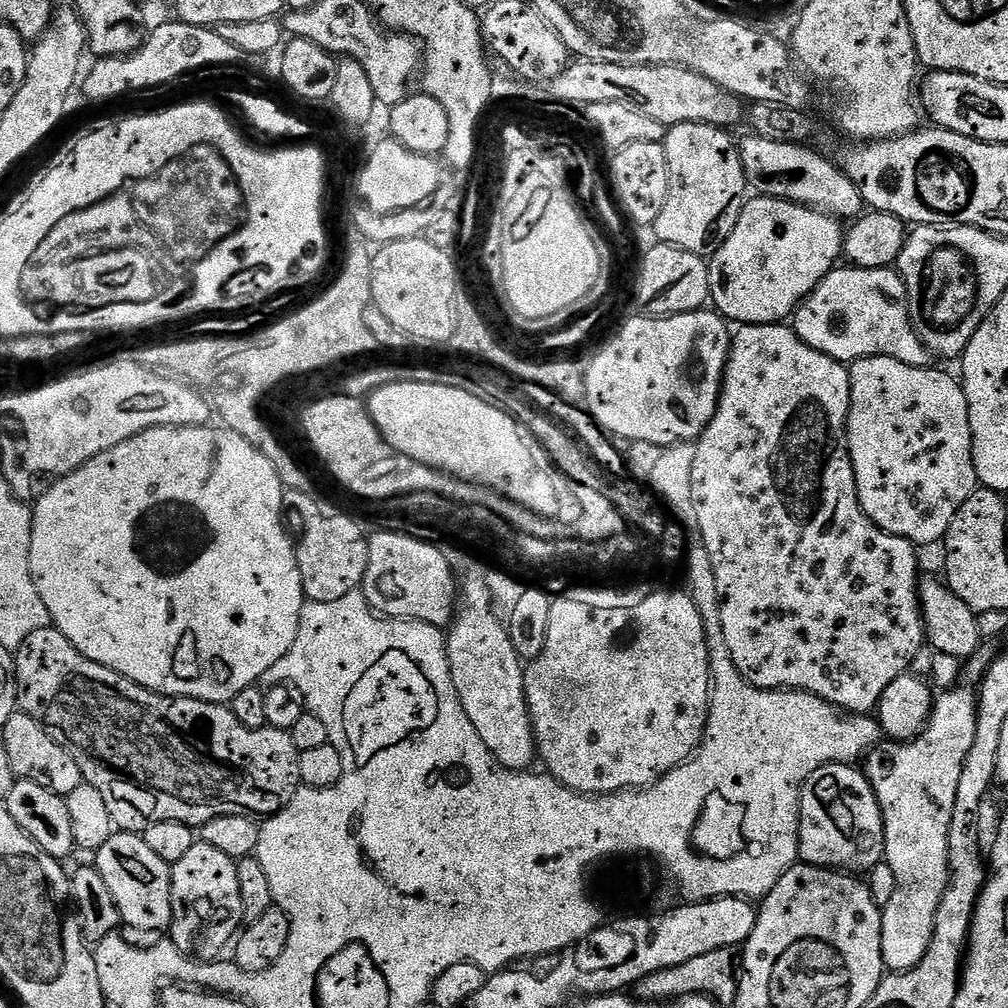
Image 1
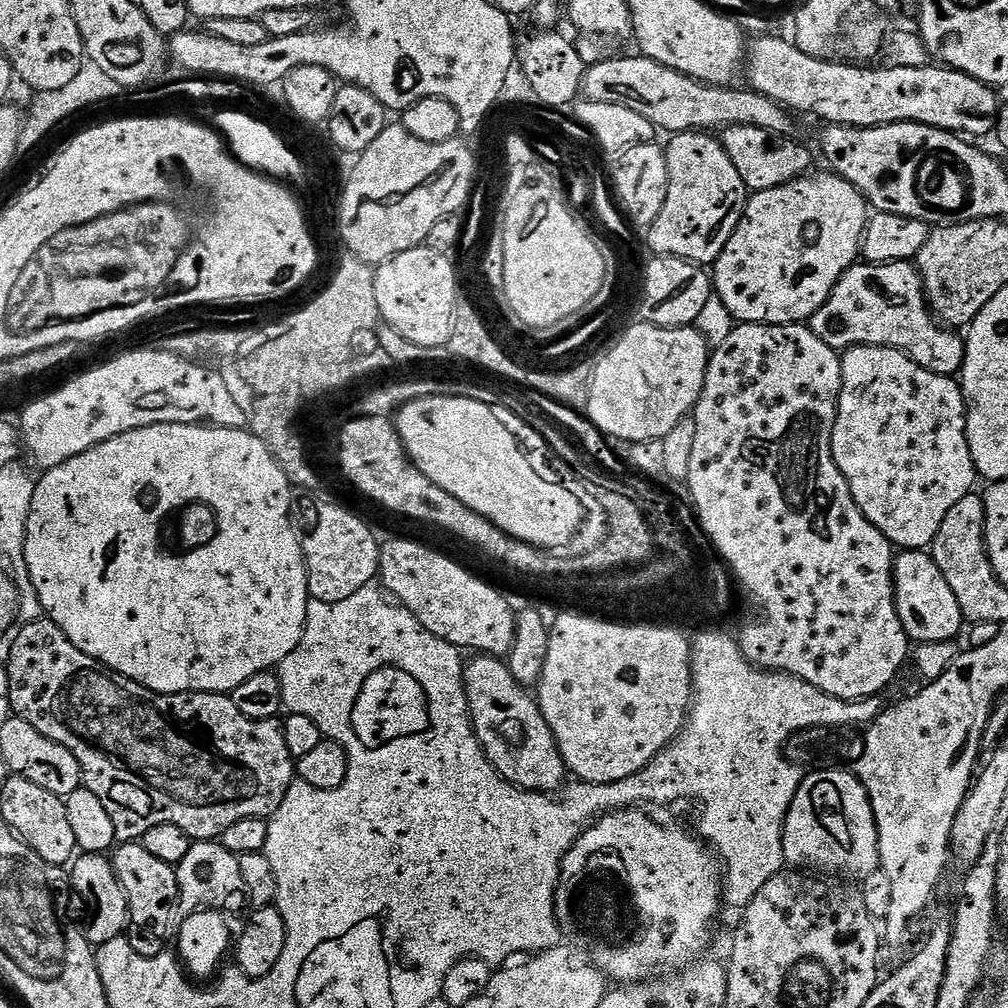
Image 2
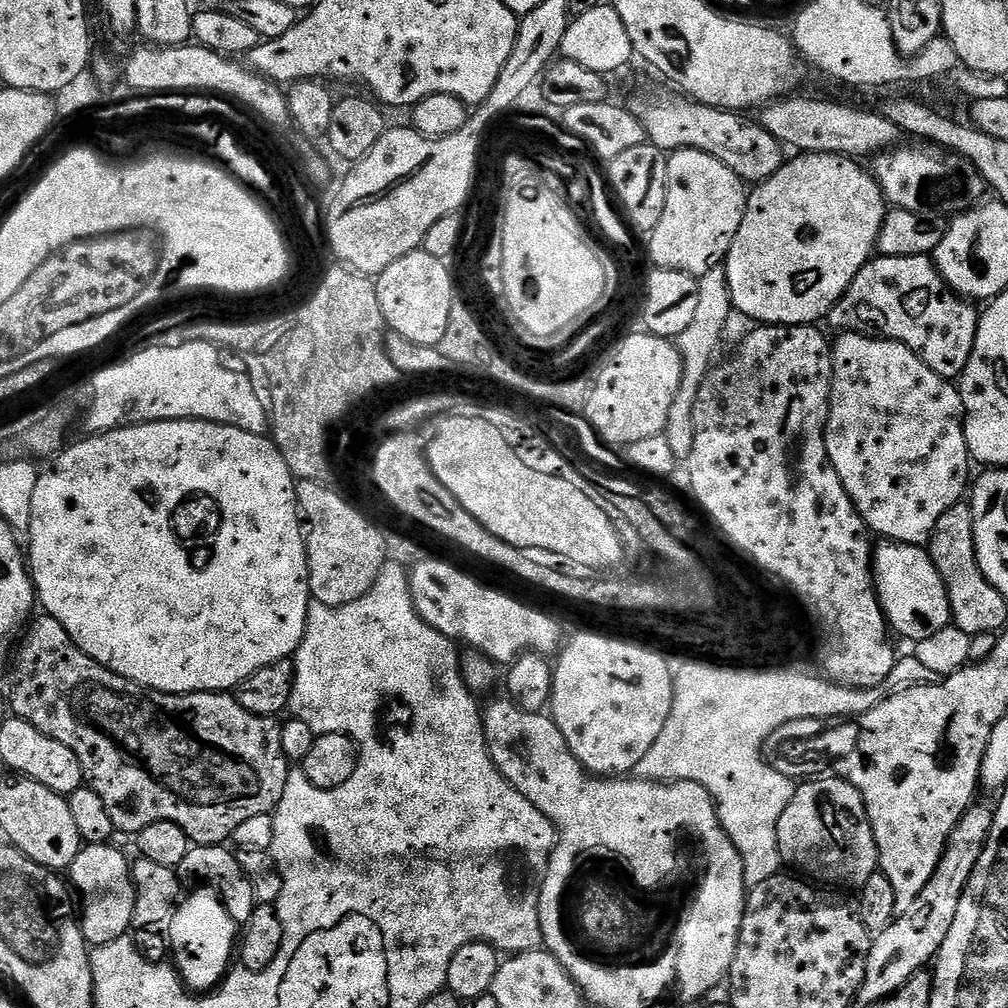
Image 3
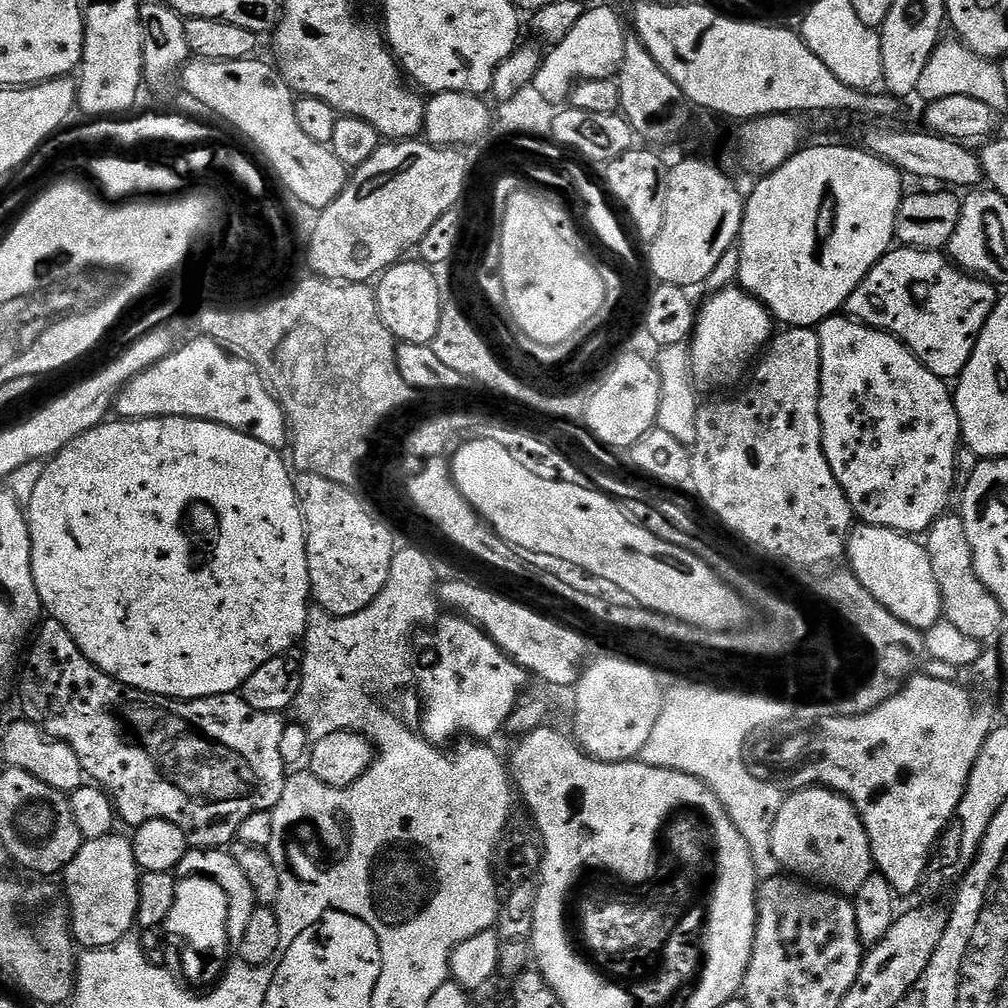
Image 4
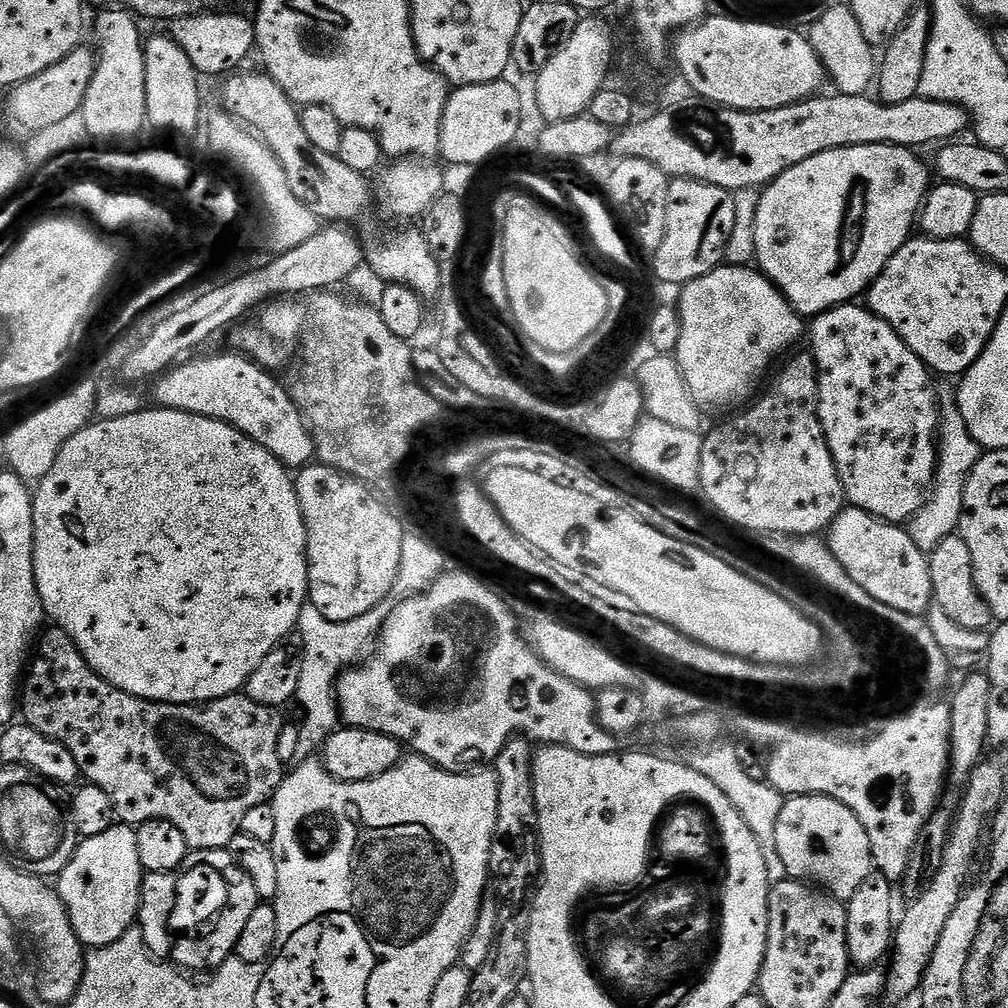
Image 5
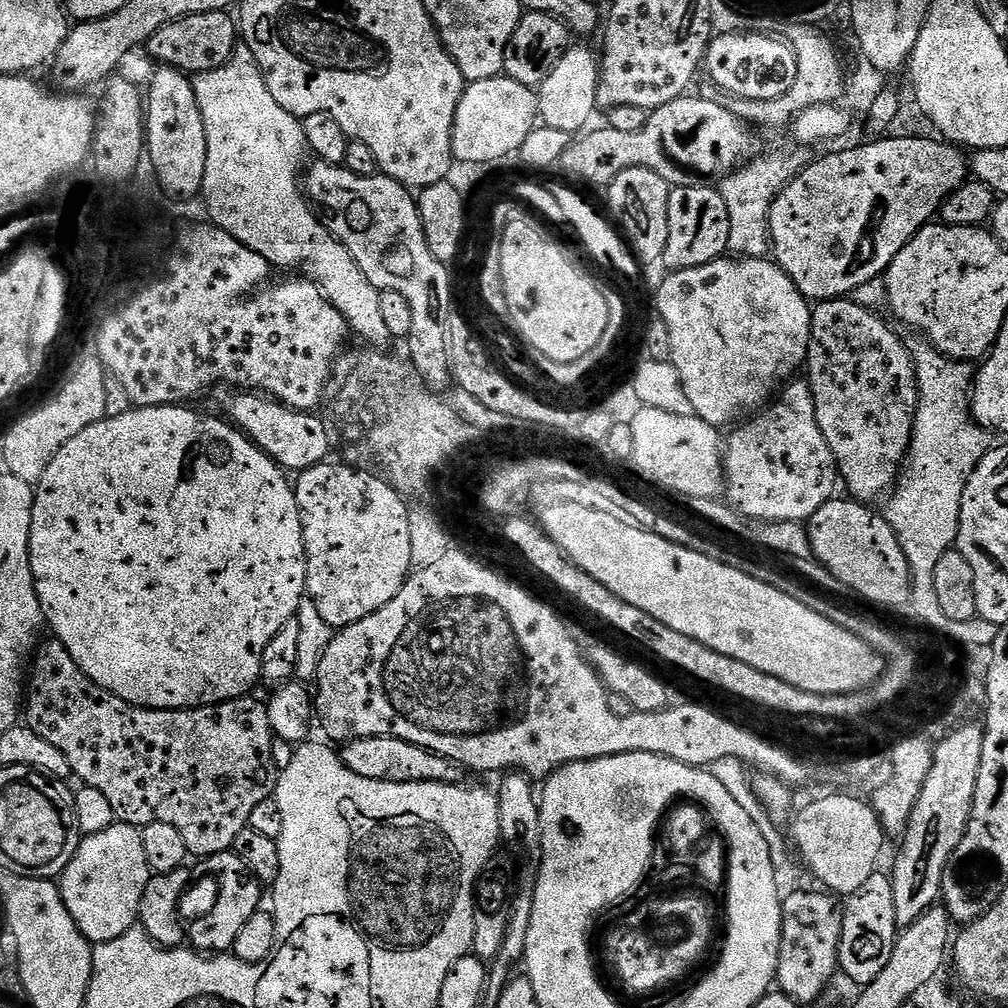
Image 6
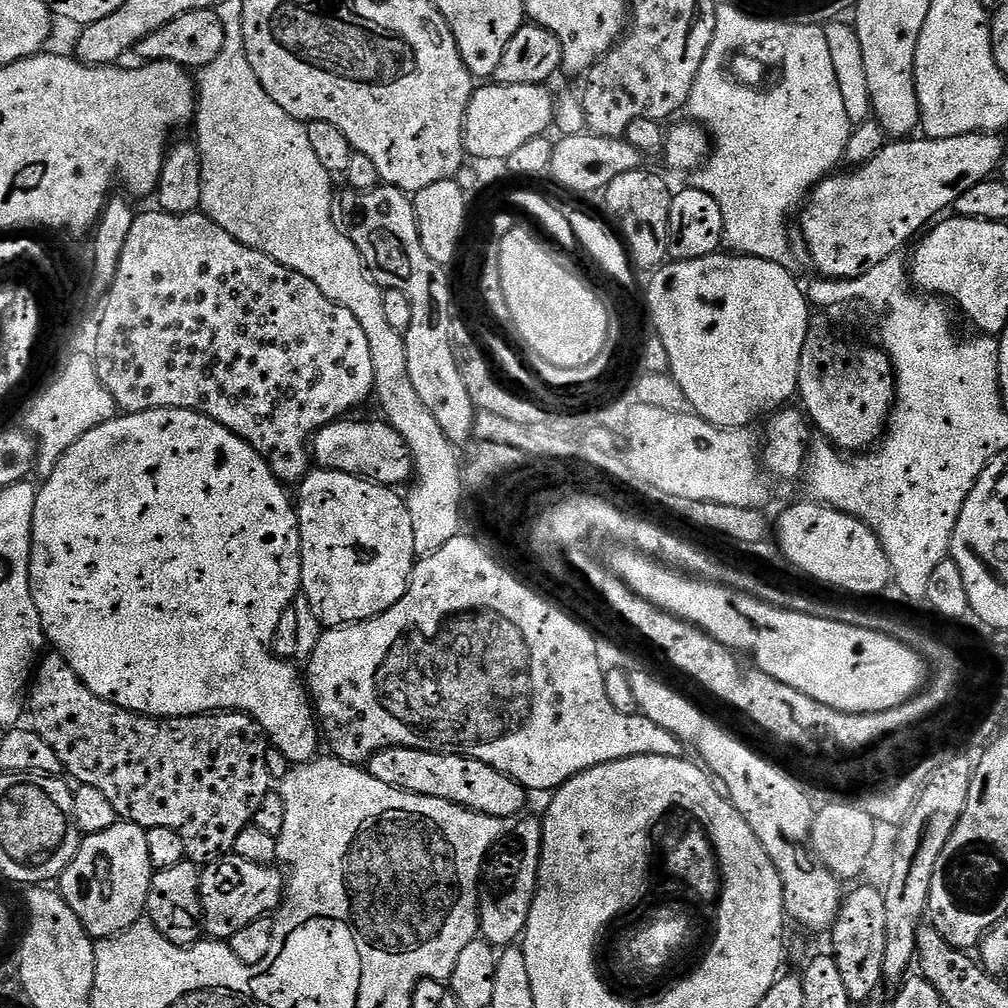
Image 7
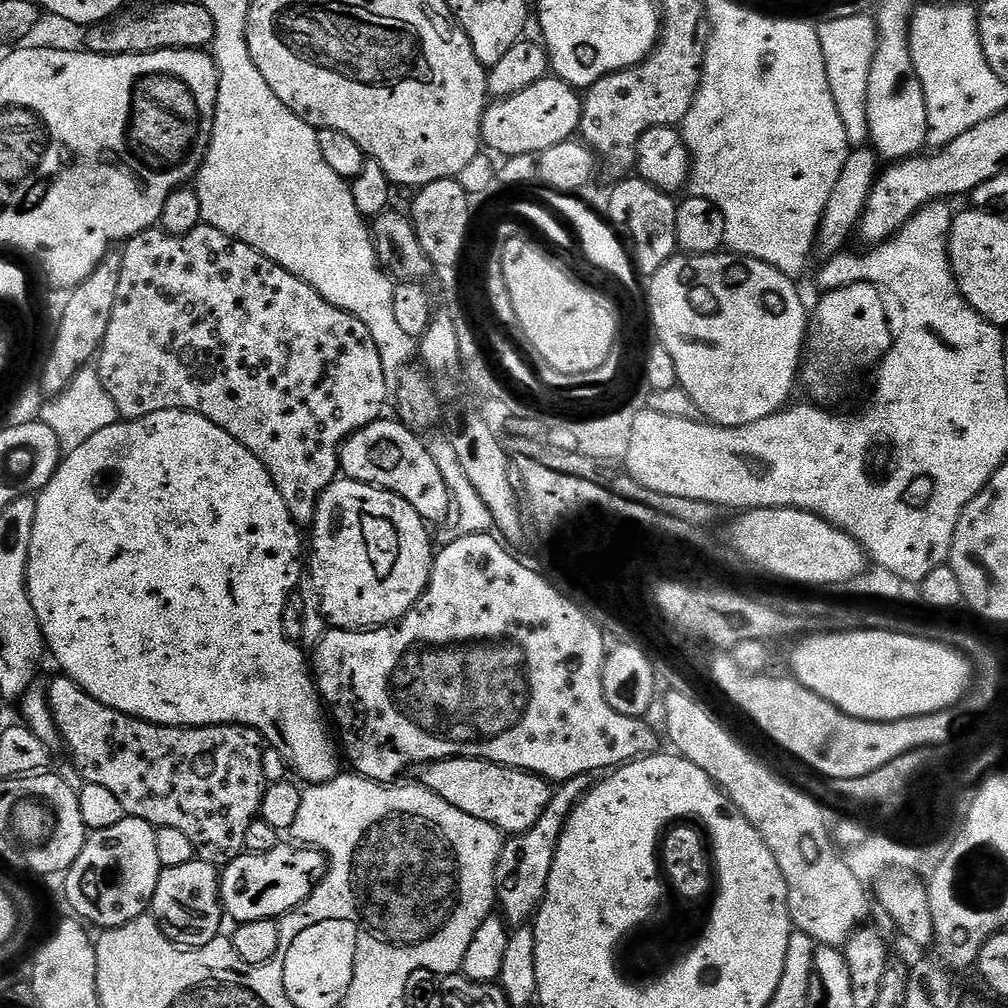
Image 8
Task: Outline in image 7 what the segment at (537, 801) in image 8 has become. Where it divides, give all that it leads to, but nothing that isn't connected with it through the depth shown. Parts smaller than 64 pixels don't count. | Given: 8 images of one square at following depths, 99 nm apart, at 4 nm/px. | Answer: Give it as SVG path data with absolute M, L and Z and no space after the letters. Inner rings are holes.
M388 748L378 752L366 765L366 770L386 786L402 788L406 792L430 798L442 798L463 808L493 816L505 822L525 811L529 793L516 781L490 766L469 756L455 756L449 752L427 752L417 748ZM521 811L521 812L520 812ZM520 812L520 813L519 813ZM512 816L512 817L511 817Z

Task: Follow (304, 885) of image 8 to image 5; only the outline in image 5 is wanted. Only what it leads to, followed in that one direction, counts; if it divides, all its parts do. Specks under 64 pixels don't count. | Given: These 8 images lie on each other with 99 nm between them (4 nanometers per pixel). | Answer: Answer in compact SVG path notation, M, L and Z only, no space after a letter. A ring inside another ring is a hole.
M227 848L189 851L187 863L189 865L205 864L206 866L213 867L214 870L220 871L228 887L225 905L222 906L221 912L216 915L210 924L212 933L205 940L177 939L172 949L171 959L181 969L189 970L188 968L193 968L196 972L205 972L205 974L208 974L220 968L228 960L233 959L238 938L242 934L242 930L246 926L250 914L254 914L254 910L262 901L257 888L254 887L254 881L250 879L250 874L246 874L246 870L239 868L234 862L234 858L228 853Z

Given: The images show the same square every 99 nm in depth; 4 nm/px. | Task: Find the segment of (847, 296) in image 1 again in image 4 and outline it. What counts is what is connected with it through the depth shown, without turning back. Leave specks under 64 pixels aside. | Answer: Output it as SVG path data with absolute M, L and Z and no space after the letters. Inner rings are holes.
M896 246L872 267L858 290L850 294L846 312L851 319L858 320L861 324L869 324L872 328L881 328L891 336L897 336L930 371L946 382L952 382L959 377L966 362L970 362L970 354L997 299L997 285L956 267L943 251L927 252L921 248Z

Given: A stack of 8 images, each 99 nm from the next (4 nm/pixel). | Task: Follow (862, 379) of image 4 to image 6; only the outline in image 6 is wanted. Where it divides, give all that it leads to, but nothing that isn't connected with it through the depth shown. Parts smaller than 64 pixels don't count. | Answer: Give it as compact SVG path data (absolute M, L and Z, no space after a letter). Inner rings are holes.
M837 298L834 300L819 301L812 308L812 333L810 334L810 342L808 343L808 359L806 361L806 379L812 393L814 394L814 406L818 414L818 426L822 426L822 434L826 438L826 442L830 446L830 450L836 459L836 471L839 479L848 487L847 495L853 500L861 502L873 502L881 496L881 498L889 495L890 489L893 487L894 481L897 479L898 473L901 471L902 465L908 455L908 447L912 441L912 427L916 424L916 407L920 401L920 391L918 390L918 382L916 381L916 364L912 360L912 353L909 345L904 345L894 333L888 329L888 324L884 320L876 317L877 313L870 308L863 308L861 304L856 303L852 298Z

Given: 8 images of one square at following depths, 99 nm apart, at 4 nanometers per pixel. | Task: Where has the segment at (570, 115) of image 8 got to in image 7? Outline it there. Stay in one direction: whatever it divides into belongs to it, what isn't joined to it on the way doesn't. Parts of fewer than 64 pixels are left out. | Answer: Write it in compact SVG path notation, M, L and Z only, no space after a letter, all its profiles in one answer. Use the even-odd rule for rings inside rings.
M484 82L473 91L470 106L464 119L464 151L474 158L502 158L508 161L510 154L518 150L530 138L545 135L553 127L556 100L542 84L530 86L506 86Z

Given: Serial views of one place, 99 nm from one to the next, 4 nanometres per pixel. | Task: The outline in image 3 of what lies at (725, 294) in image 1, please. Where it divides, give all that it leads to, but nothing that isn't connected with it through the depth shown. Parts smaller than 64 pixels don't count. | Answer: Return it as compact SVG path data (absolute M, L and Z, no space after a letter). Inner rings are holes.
M807 154L793 155L772 177L762 184L757 184L749 191L748 205L742 214L742 226L738 226L738 234L734 234L734 242L730 246L728 255L725 256L722 267L726 270L726 278L730 286L730 298L732 307L750 319L756 320L757 325L765 324L810 324L815 325L816 320L823 321L831 312L832 307L848 292L848 287L854 282L854 278L873 259L877 251L876 243L882 230L882 222L886 215L886 201L884 192L880 189L880 183L871 171L863 168L863 163L857 162L851 156L835 156L834 154Z

